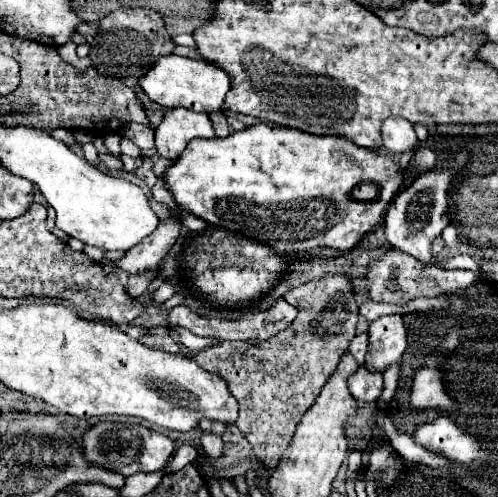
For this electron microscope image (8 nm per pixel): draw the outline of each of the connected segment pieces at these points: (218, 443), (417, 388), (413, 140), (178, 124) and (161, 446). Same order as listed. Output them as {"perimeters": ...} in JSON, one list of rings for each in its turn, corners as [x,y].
{"perimeters":[[[[202,434],[202,446],[204,446],[206,454],[208,454],[212,460],[218,460],[218,458],[222,456],[224,444],[222,444],[222,440],[220,440],[218,436],[214,436],[214,434]]],[[[428,358],[428,362],[416,372],[414,384],[412,384],[412,404],[414,408],[442,408],[450,410],[452,400],[446,396],[442,388],[442,378],[438,376],[440,366],[436,366],[434,358]]],[[[388,118],[382,128],[384,146],[390,154],[412,152],[418,146],[418,136],[414,126],[404,118]]],[[[184,108],[166,112],[154,132],[156,150],[168,160],[176,160],[192,138],[214,138],[214,128],[208,114],[196,114]]],[[[98,422],[90,426],[82,434],[82,454],[88,462],[102,466],[110,472],[118,472],[122,476],[132,476],[136,472],[156,472],[162,470],[168,458],[174,452],[174,442],[164,434],[138,426],[138,424],[122,424],[122,422]]]]}

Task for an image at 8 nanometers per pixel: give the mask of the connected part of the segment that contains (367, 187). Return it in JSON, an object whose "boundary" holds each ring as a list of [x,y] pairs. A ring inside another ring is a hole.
{"boundary":[[[365,183],[355,187],[352,197],[360,201],[374,200],[378,196],[378,187],[373,183]]]}

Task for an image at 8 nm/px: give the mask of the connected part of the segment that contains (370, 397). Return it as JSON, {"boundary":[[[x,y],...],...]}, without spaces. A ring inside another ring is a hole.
{"boundary":[[[360,366],[356,370],[356,374],[352,374],[352,378],[348,380],[348,388],[350,394],[360,400],[360,402],[376,402],[378,396],[382,394],[382,374],[372,374],[370,370],[366,370],[364,366]]]}

